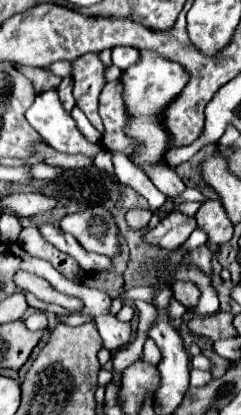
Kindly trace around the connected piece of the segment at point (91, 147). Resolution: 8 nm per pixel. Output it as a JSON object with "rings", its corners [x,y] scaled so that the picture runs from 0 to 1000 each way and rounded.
{"rings":[[[224,214],[183,219],[149,234],[141,253],[108,272],[108,287],[158,316],[158,325],[241,369],[349,373],[390,383],[423,364],[423,349],[349,335],[349,325],[315,306],[315,292],[257,258],[257,243]]]}

